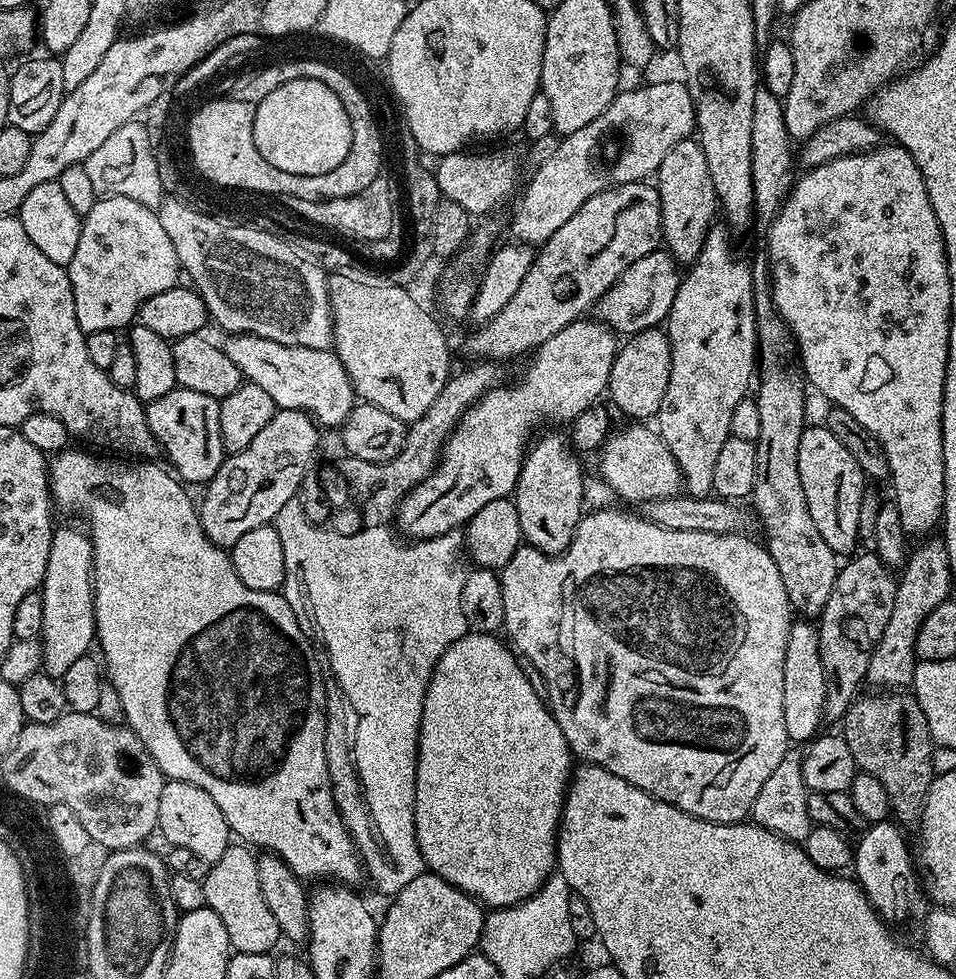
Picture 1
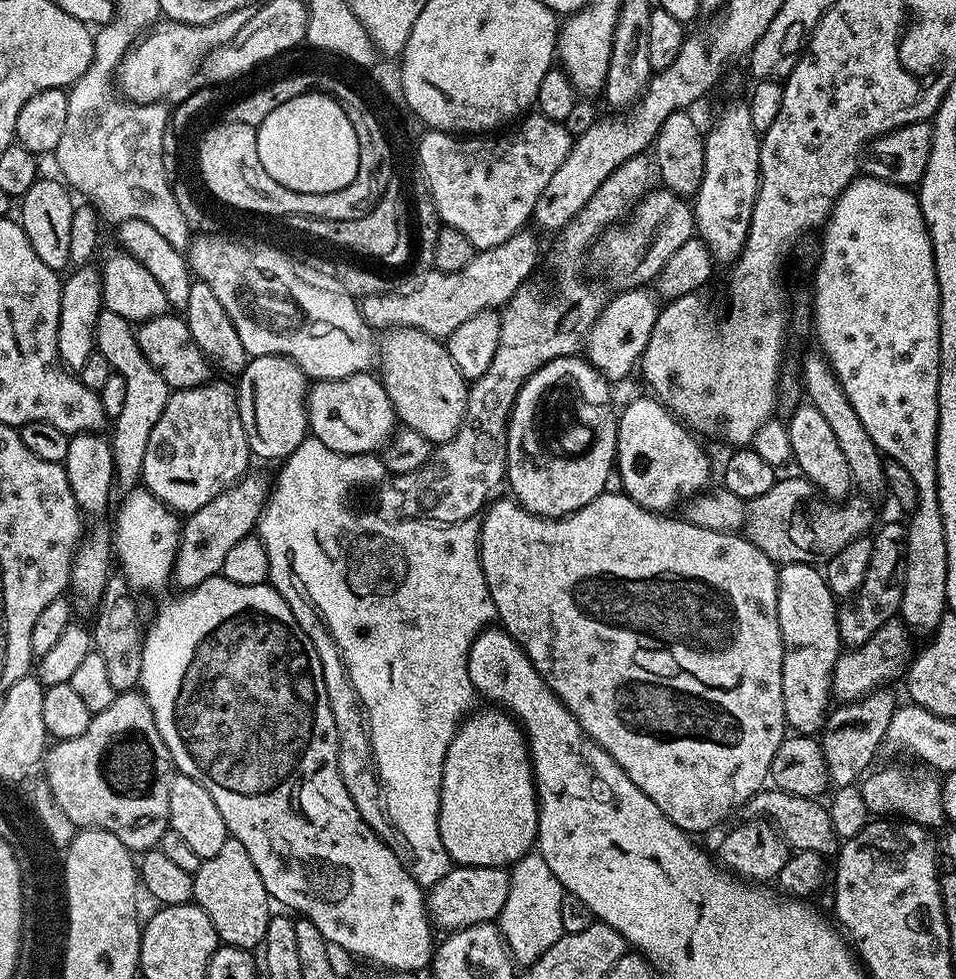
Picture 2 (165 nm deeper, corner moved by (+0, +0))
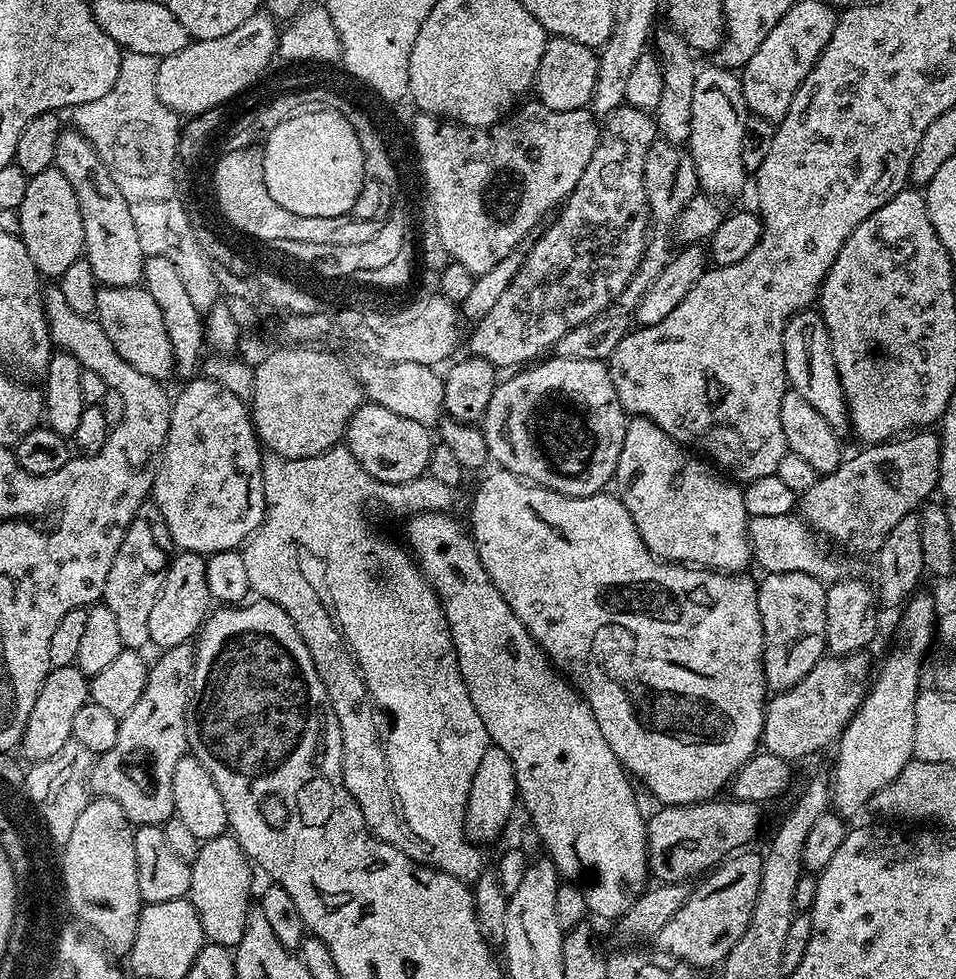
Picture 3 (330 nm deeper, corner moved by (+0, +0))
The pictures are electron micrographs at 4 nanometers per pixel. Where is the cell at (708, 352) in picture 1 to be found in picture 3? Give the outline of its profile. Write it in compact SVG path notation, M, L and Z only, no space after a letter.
M701 67L696 73L694 110L690 118L690 138L686 147L692 153L700 188L707 195L713 198L736 196L743 190L746 179L742 166L742 134L749 111L742 94L739 75L726 68L711 67Z

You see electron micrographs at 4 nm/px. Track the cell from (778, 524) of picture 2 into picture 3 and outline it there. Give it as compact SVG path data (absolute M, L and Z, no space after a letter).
M920 430L903 438L870 444L861 449L857 456L849 460L848 457L841 459L834 471L817 478L814 486L799 497L798 512L817 537L833 545L841 544L836 545L841 549L875 554L879 552L882 542L886 542L886 534L890 534L890 530L894 530L902 518L913 515L931 497L928 496L931 492L937 491L940 482L940 438L935 431Z

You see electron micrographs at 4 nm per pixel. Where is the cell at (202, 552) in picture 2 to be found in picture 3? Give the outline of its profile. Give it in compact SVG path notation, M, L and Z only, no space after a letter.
M185 551L176 555L169 559L164 572L164 588L154 602L154 610L150 610L150 641L160 650L189 643L208 619L214 604L206 586L205 557L198 552Z

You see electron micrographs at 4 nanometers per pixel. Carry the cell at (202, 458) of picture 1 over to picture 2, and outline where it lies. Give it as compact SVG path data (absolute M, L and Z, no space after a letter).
M231 383L199 384L196 388L182 388L169 395L162 410L162 418L154 422L154 430L150 430L150 442L146 442L146 458L142 462L142 484L173 512L191 514L202 510L202 506L206 506L208 502L214 502L216 496L221 496L245 475L250 468L248 460L250 461L250 453L246 430L242 430L235 387Z

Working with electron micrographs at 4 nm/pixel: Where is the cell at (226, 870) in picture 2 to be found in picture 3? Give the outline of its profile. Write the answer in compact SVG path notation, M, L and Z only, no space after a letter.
M225 834L203 841L198 854L190 863L192 873L187 899L192 901L198 922L202 922L205 941L235 949L236 944L242 942L242 934L246 930L250 907L248 899L252 896L253 869L248 857L241 850L235 836Z

